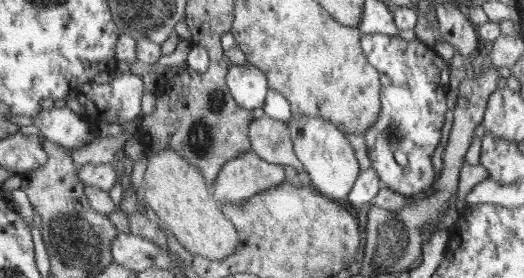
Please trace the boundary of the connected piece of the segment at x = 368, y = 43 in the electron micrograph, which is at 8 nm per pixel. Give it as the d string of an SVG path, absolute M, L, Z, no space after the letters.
M362 34L360 42L363 45L367 59L380 73L382 82L382 109L376 123L364 134L367 152L373 170L377 172L383 187L389 188L411 200L412 196L423 195L432 189L435 181L435 168L431 163L431 155L443 134L447 102L445 94L449 90L449 74L451 66L444 61L431 46L418 39L409 44L399 35Z

